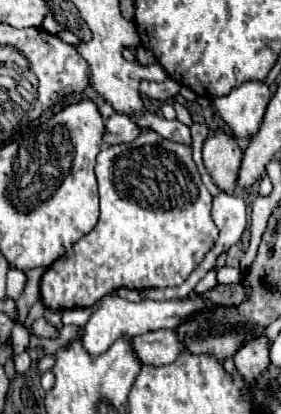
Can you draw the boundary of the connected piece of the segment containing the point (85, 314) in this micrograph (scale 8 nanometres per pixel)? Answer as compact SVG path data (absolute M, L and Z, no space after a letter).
M99 301L93 307L89 307L89 309L65 309L63 311L63 323L65 325L85 325L87 319L89 319L89 315L93 313L93 309L97 305L99 305Z

